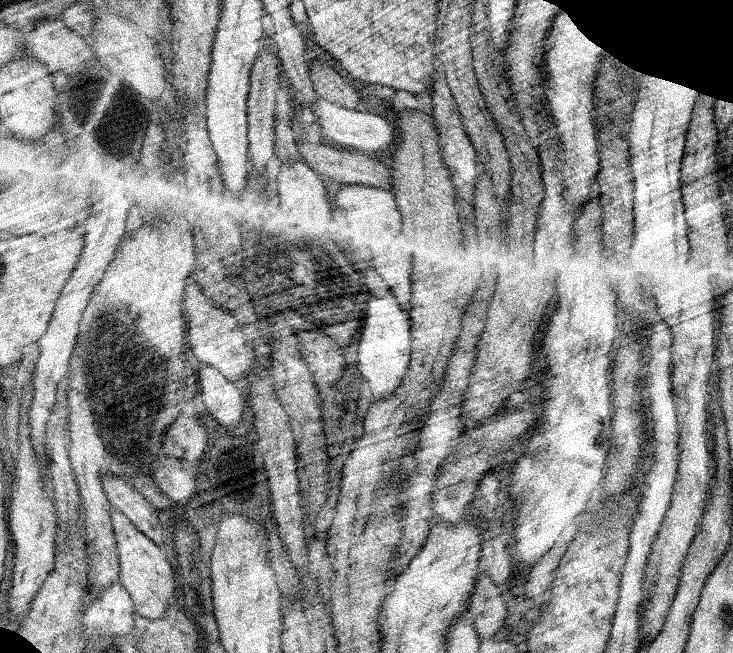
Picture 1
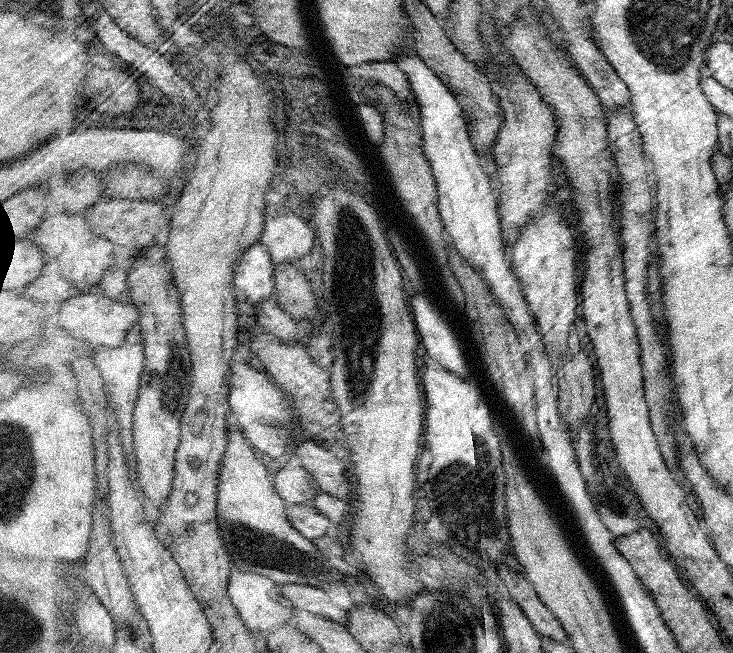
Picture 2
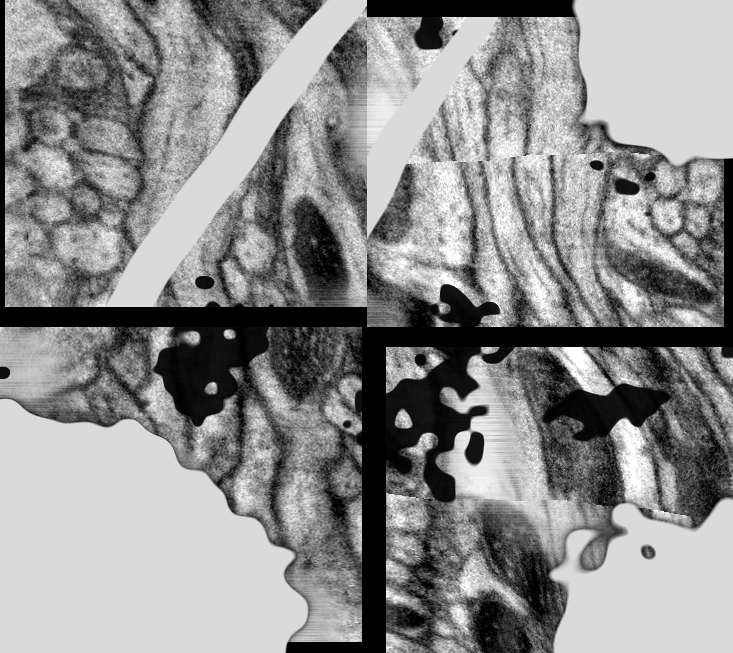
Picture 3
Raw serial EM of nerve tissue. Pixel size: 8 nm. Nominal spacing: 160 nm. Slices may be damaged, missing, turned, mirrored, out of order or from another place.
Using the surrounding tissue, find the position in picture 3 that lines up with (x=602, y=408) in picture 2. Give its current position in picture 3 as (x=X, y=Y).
(x=682, y=466)

